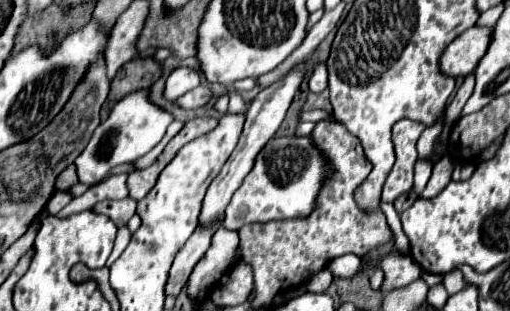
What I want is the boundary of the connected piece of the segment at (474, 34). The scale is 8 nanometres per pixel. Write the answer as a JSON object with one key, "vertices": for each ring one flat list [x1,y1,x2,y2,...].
{"vertices":[[474,26,450,42,448,52,442,54,440,68,442,72,454,78,472,74,484,50,488,50,488,40,492,40,492,28]]}

